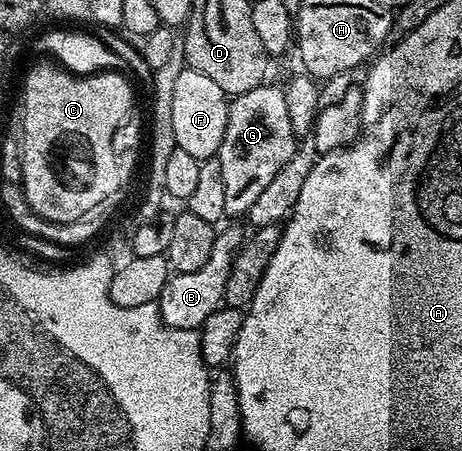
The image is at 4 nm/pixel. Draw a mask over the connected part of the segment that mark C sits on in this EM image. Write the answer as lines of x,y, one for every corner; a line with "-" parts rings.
56,63
47,64
34,66
24,77
24,100
22,100
22,106
25,111
25,135
21,147
22,177
20,185
24,190
26,199
30,203
30,207
35,213
42,215
42,219
55,222
82,220
84,214
90,211
94,205
104,201
104,193
112,193
112,188
118,183
115,171
110,168
112,160
110,160
106,151
106,146
110,144
114,122
133,112
132,85
123,77
125,74
120,71
91,73
88,76
80,76
76,73
68,72
68,70
61,68

